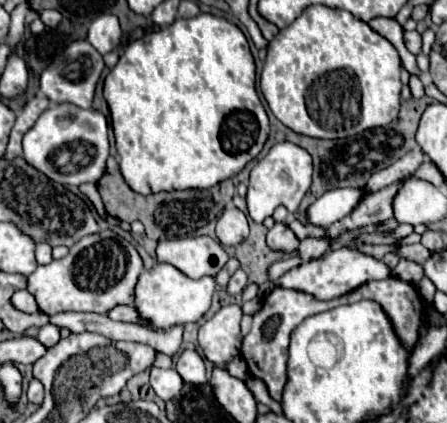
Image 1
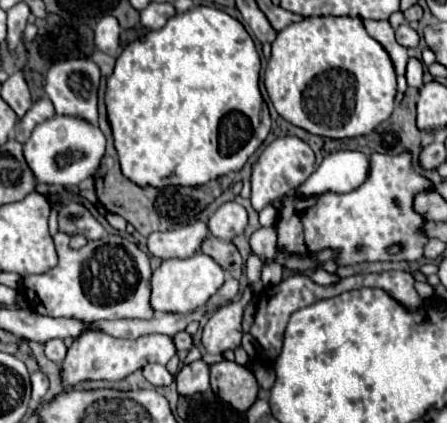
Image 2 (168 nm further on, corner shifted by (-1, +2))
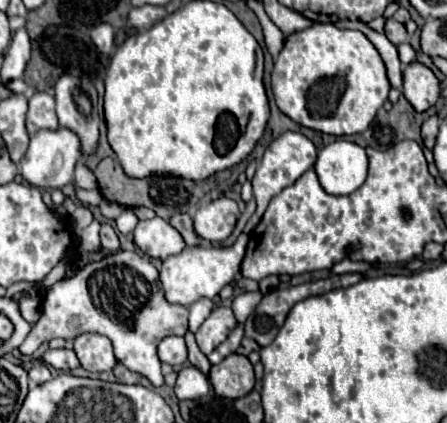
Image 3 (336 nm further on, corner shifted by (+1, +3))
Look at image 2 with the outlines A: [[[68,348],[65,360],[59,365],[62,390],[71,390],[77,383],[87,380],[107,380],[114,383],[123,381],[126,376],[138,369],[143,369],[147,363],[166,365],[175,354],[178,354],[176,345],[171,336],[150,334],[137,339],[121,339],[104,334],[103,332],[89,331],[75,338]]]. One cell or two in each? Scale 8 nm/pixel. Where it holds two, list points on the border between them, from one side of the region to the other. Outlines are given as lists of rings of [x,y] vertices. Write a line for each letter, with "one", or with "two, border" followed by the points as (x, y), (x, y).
A: one

